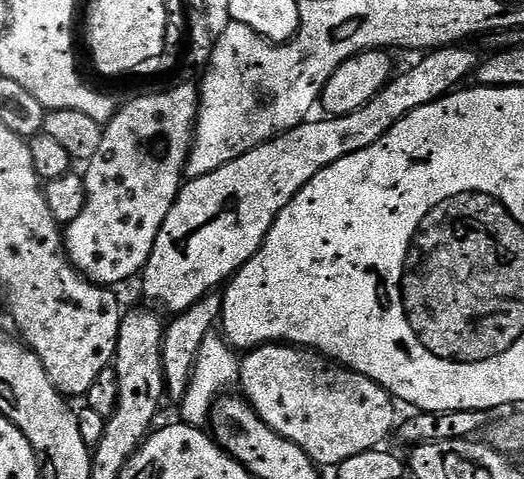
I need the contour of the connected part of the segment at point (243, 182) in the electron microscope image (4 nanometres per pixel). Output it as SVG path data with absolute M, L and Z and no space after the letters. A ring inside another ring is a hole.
M467 44L441 46L438 50L424 53L416 66L409 67L404 74L396 73L387 86L381 88L381 92L377 92L369 104L357 108L357 112L349 112L340 118L323 116L320 122L302 122L245 152L245 156L217 168L217 172L190 179L175 197L169 216L165 216L165 224L161 224L157 232L153 252L141 275L144 296L151 302L160 302L165 309L171 310L172 315L177 315L193 308L197 300L230 282L236 272L263 247L265 236L269 228L273 228L279 213L290 204L293 196L297 196L297 192L301 192L301 188L305 188L305 184L309 184L309 180L313 180L313 176L317 176L317 172L329 168L329 164L337 164L341 156L353 156L353 152L361 152L361 148L377 144L377 140L381 140L381 136L385 136L385 132L397 124L397 120L405 120L409 112L425 104L433 104L462 87L468 81L466 78L476 73L481 61L480 55L475 55L469 47Z

